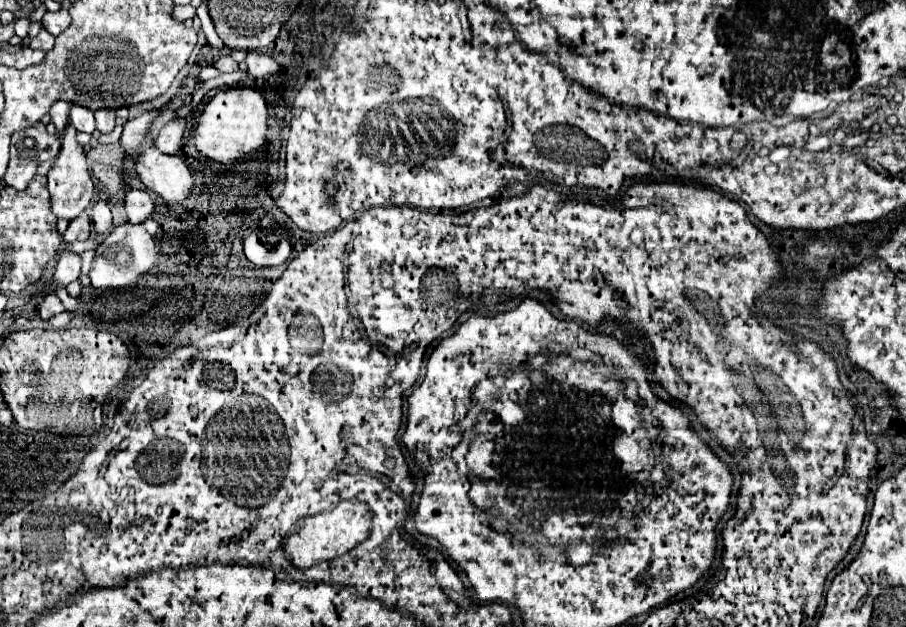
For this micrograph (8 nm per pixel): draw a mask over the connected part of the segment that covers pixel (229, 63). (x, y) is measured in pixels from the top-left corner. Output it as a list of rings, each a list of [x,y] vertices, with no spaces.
[[[223,56],[223,58],[219,58],[219,60],[215,62],[215,68],[217,68],[219,72],[237,72],[237,70],[239,70],[239,64],[237,64],[231,56]]]

